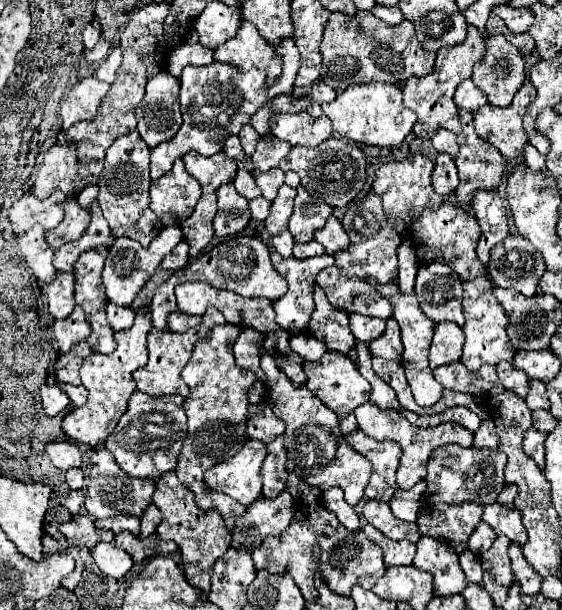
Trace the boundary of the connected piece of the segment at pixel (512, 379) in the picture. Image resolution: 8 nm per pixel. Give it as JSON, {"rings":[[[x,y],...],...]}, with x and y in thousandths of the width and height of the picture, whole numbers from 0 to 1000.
{"rings":[[[888,593],[884,597],[884,616],[891,623],[891,630],[916,643],[923,652],[934,652],[941,643],[941,620],[934,620],[931,607],[913,603],[906,593]]]}

